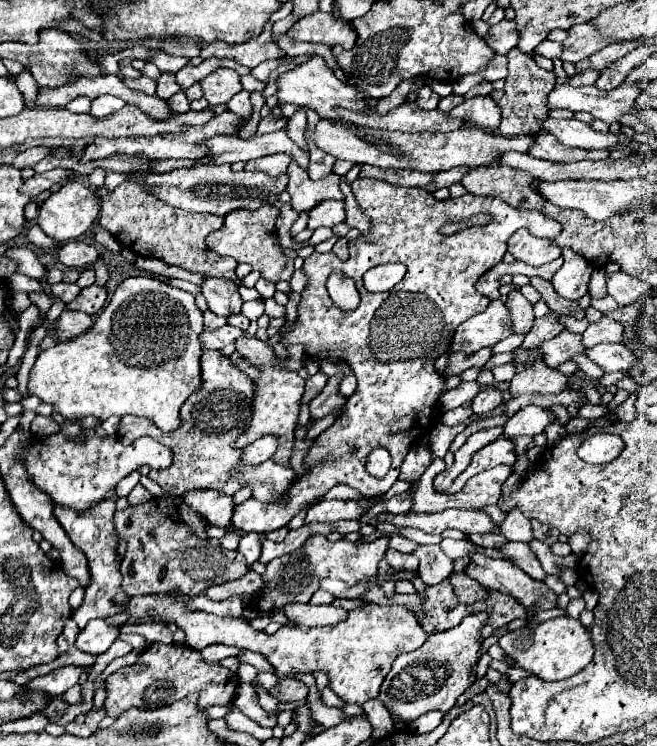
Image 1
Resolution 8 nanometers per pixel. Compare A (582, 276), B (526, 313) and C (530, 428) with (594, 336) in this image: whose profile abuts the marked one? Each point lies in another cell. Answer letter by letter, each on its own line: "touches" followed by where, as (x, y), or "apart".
A: apart
B: apart
C: apart

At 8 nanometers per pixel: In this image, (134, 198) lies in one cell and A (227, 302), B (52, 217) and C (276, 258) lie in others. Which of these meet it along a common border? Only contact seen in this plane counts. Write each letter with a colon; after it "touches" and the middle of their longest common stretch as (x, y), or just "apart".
A: touches (225, 278)
B: touches (99, 202)
C: touches (216, 252)

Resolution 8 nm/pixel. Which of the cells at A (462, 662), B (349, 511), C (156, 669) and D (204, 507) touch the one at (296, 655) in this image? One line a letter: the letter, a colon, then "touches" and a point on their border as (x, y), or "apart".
A: touches (393, 663)
B: apart
C: touches (192, 647)
D: apart

